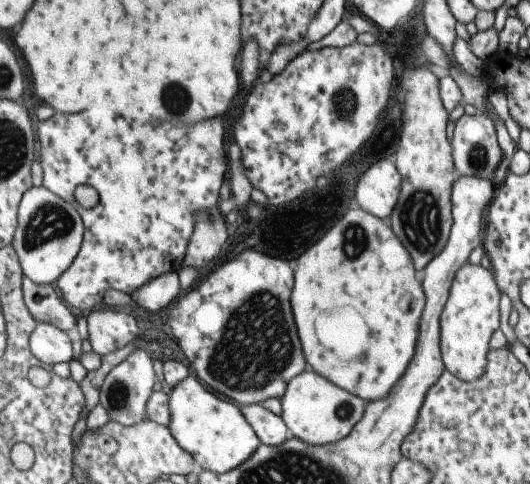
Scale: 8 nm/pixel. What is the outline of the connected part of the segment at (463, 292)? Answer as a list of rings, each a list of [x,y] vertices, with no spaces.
[[[465,262],[453,274],[439,316],[439,347],[444,369],[461,381],[482,376],[489,337],[499,327],[499,297],[493,274],[480,264]]]

